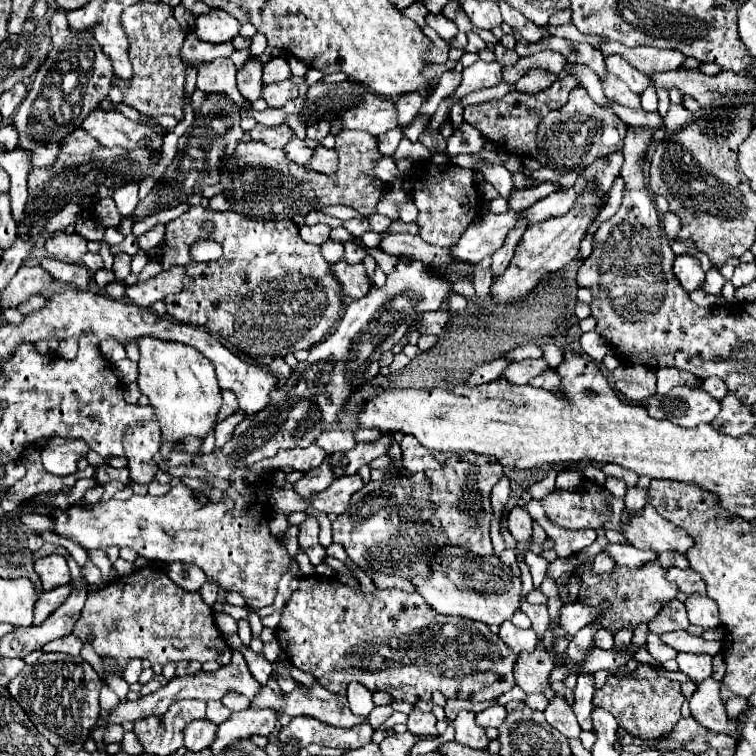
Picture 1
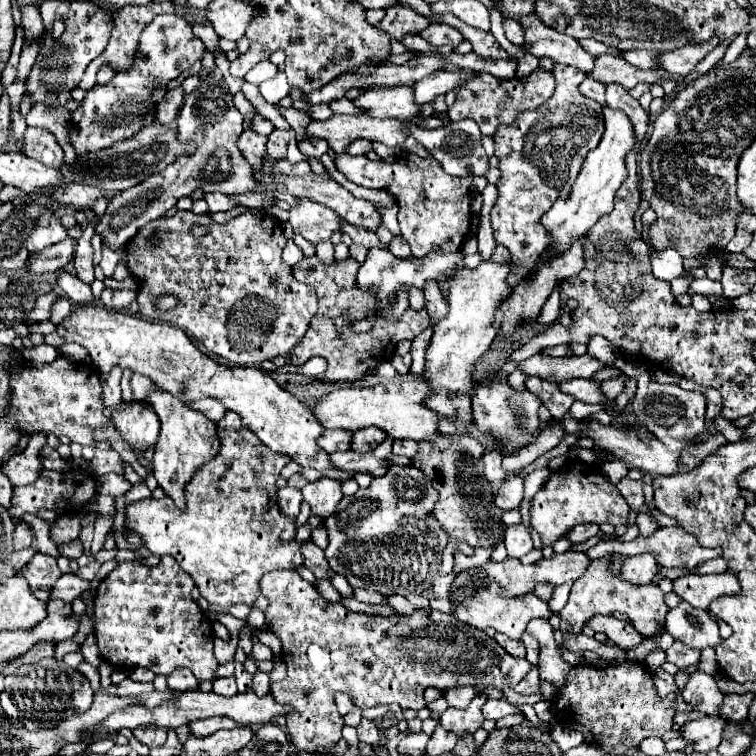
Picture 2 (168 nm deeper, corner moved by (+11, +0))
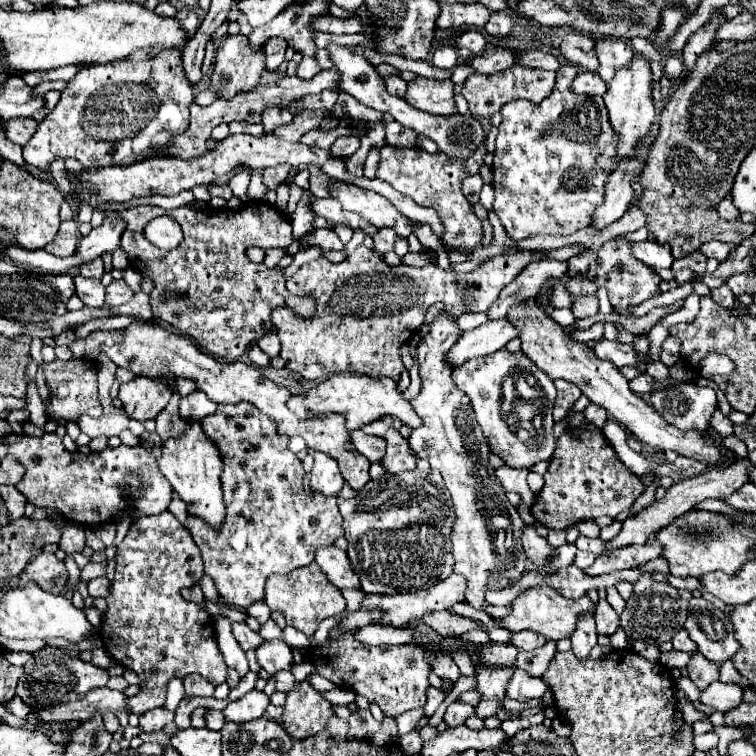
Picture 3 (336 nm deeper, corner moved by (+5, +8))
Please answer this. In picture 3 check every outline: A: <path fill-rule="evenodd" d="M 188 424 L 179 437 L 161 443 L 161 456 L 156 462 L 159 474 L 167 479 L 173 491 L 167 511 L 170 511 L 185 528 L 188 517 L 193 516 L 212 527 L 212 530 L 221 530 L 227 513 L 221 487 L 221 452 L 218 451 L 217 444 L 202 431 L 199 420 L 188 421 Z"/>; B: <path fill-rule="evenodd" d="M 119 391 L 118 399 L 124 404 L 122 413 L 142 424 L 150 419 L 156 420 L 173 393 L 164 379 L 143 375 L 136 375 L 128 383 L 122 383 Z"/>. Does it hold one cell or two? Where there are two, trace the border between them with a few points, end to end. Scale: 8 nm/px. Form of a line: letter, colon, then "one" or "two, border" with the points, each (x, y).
A: two, border (173, 492), (185, 504), (189, 515)
B: one

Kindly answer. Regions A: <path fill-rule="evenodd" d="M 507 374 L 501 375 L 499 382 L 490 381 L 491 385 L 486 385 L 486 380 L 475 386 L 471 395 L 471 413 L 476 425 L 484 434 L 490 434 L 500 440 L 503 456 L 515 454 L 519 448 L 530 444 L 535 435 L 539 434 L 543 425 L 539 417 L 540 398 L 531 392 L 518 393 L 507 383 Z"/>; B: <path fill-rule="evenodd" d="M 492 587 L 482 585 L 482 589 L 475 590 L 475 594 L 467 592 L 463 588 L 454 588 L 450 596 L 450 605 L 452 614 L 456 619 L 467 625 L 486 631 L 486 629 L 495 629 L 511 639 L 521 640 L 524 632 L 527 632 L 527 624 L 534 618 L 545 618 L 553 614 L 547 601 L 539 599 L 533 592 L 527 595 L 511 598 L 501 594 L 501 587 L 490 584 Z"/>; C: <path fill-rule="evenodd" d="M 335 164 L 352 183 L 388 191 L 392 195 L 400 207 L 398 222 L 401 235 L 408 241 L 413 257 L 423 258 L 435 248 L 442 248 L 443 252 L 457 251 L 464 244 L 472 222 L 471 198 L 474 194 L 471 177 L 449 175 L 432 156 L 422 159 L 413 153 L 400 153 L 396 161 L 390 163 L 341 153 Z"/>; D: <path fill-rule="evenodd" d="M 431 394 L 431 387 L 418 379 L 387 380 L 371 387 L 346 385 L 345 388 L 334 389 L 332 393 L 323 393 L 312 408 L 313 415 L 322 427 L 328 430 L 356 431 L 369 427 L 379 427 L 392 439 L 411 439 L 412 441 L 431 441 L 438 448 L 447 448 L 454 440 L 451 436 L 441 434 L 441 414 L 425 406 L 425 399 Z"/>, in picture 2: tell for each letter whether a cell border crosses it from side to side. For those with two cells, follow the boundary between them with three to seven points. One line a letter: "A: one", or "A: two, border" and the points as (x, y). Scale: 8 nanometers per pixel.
A: one
B: one
C: one
D: one

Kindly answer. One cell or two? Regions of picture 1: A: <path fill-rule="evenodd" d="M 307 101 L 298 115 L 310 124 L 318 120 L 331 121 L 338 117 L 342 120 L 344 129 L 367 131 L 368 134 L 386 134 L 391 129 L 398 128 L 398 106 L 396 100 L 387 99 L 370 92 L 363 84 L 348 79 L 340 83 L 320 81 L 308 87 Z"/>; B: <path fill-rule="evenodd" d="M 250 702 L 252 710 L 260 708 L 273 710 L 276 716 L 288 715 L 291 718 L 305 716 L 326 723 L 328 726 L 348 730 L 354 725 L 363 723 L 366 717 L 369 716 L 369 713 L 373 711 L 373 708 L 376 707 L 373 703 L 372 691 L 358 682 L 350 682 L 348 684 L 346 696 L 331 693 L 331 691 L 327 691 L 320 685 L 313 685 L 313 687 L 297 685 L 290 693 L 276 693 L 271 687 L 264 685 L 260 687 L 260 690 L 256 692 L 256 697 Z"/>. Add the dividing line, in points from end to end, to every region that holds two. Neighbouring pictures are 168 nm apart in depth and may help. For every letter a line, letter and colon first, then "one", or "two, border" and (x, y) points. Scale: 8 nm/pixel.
A: one
B: two, border (346, 695), (348, 708), (354, 714), (359, 714), (365, 718)

